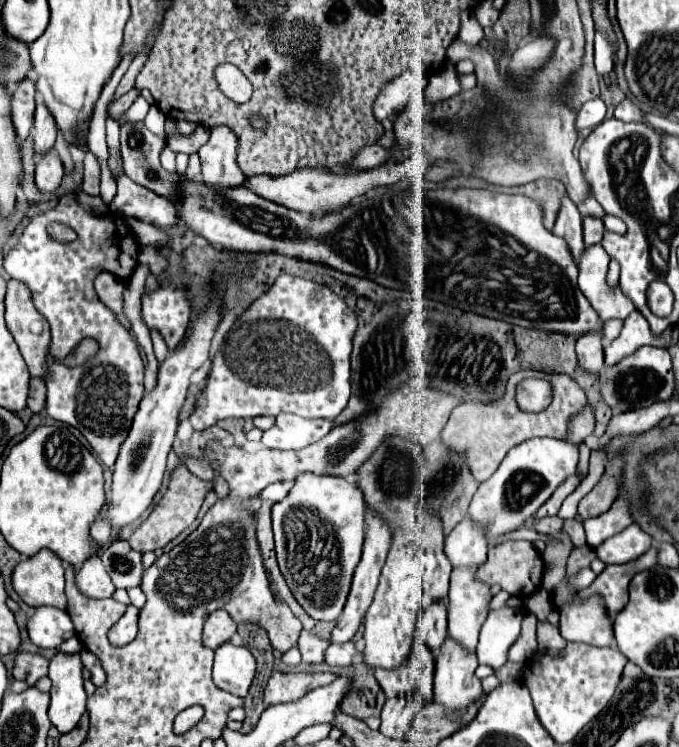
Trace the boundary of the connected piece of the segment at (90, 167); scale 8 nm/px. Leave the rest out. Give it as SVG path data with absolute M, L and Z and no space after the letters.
M85 152L85 176L83 176L83 190L87 194L99 194L99 178L101 178L101 164L93 152Z

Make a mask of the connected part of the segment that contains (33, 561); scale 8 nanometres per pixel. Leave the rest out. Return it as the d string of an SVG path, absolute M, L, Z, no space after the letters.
M41 550L31 558L23 558L13 570L13 588L29 606L65 608L63 564L51 550Z

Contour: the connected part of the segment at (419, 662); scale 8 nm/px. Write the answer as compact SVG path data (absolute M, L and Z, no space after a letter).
M415 640L413 652L411 652L405 668L401 668L401 672L377 670L375 678L387 698L421 694L421 698L429 704L431 688L433 688L431 664L433 664L433 654L429 654L429 650L425 648L425 644L421 644L421 640Z

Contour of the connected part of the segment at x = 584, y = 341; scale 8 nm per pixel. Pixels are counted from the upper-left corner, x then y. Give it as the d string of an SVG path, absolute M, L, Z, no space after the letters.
M587 332L577 340L577 356L581 366L587 372L601 372L605 366L603 362L603 346L601 346L601 334L599 332Z

